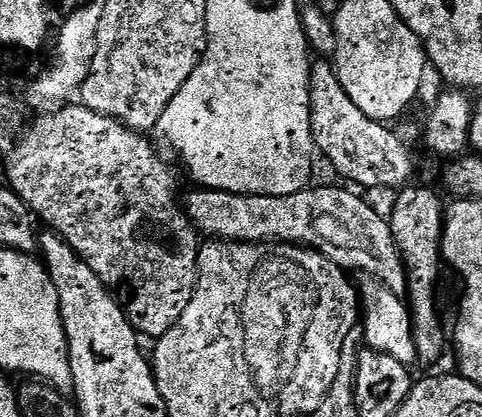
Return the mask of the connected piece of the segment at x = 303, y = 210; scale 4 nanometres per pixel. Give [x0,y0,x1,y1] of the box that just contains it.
[185,186,408,293]

